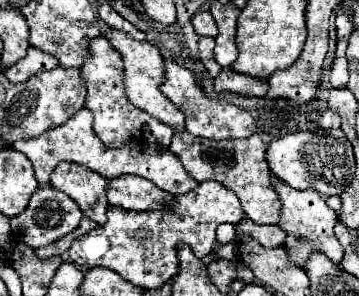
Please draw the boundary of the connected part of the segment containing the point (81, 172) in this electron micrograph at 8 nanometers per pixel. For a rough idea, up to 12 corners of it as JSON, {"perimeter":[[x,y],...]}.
{"perimeter":[[60,162],[50,186],[68,194],[96,224],[106,222],[106,178]]}

